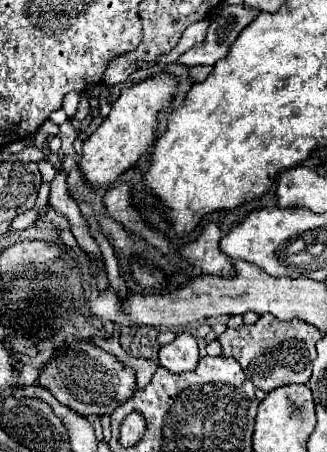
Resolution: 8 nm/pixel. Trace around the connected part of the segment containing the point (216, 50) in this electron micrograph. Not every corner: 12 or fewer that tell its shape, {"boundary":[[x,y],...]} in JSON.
{"boundary":[[243,4],[227,6],[209,24],[203,44],[179,64],[213,66],[227,56],[241,30],[257,16]]}

